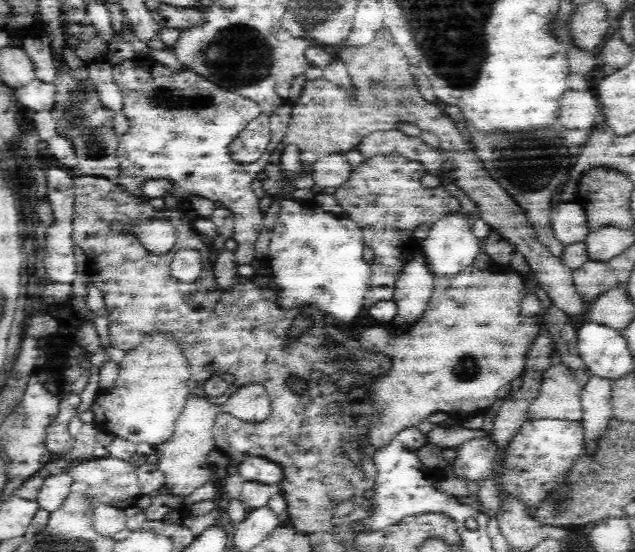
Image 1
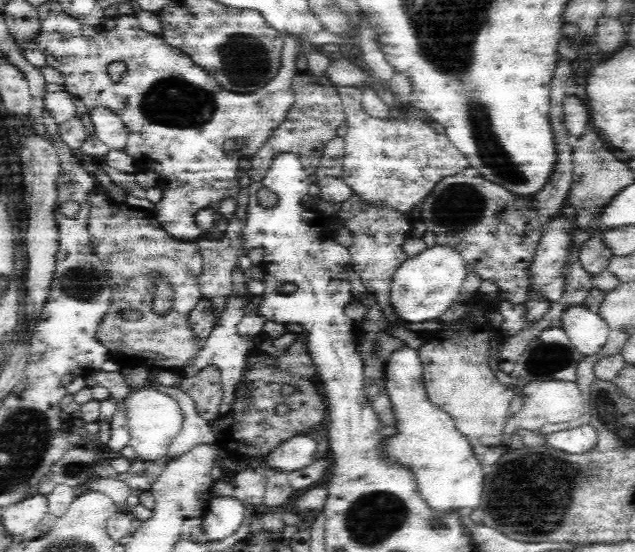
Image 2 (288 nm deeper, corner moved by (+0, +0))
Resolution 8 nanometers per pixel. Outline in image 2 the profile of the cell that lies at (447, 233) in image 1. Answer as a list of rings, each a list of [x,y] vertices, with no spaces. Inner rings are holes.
[[[436,246],[432,250],[418,254],[416,258],[406,260],[396,270],[392,280],[390,304],[394,312],[408,324],[424,324],[424,322],[440,320],[452,306],[458,304],[466,278],[468,274],[462,256],[450,250],[450,246]]]

